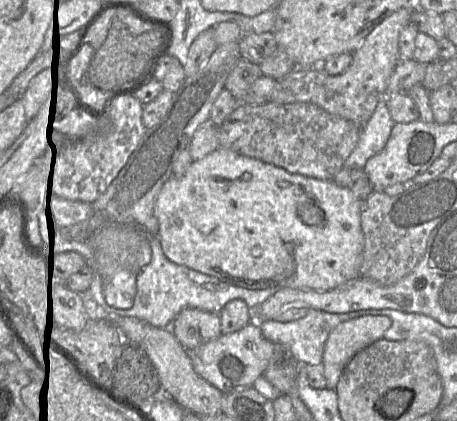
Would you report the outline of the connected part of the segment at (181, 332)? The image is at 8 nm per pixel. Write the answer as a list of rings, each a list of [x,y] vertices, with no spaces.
[[[185,308],[174,319],[171,331],[186,351],[221,335],[220,312]]]

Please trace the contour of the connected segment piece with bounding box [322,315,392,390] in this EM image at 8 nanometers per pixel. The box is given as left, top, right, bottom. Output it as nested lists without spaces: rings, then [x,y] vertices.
[[[382,315],[362,316],[337,325],[330,332],[323,353],[327,388],[336,390],[349,361],[358,352],[382,339],[391,325],[392,320]]]

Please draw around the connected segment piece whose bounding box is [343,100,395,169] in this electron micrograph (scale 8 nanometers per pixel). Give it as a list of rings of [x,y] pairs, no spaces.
[[[380,100],[368,122],[361,128],[358,143],[343,168],[362,169],[371,157],[383,150],[394,125],[385,100]]]

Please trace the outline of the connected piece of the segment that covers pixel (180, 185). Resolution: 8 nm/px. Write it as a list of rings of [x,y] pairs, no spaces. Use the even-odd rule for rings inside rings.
[[[219,148],[203,159],[193,161],[187,172],[179,178],[171,177],[160,191],[155,214],[159,223],[158,237],[165,256],[173,263],[188,267],[200,273],[213,276],[231,285],[251,290],[266,288],[291,288],[299,290],[328,291],[359,277],[364,249],[364,235],[361,229],[361,214],[364,202],[353,193],[338,186],[333,180],[319,180],[292,174],[283,168],[250,158],[228,149]]]

